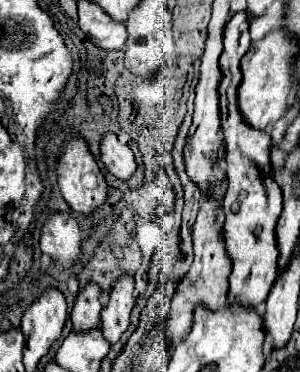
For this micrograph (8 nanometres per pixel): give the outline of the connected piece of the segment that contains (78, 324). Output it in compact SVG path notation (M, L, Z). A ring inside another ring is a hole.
M86 282L84 288L80 288L80 292L78 292L72 314L70 314L74 330L82 332L82 330L98 328L100 326L100 310L102 310L100 288L94 282Z

